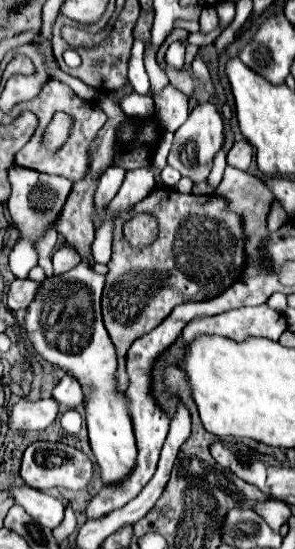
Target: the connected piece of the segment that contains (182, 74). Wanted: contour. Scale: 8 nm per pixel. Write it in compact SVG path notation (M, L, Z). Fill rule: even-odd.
M166 65L166 73L168 73L168 79L170 79L172 85L178 85L180 91L186 93L188 97L192 95L192 91L194 91L194 79L186 71L176 71L176 69L172 69L172 67Z

